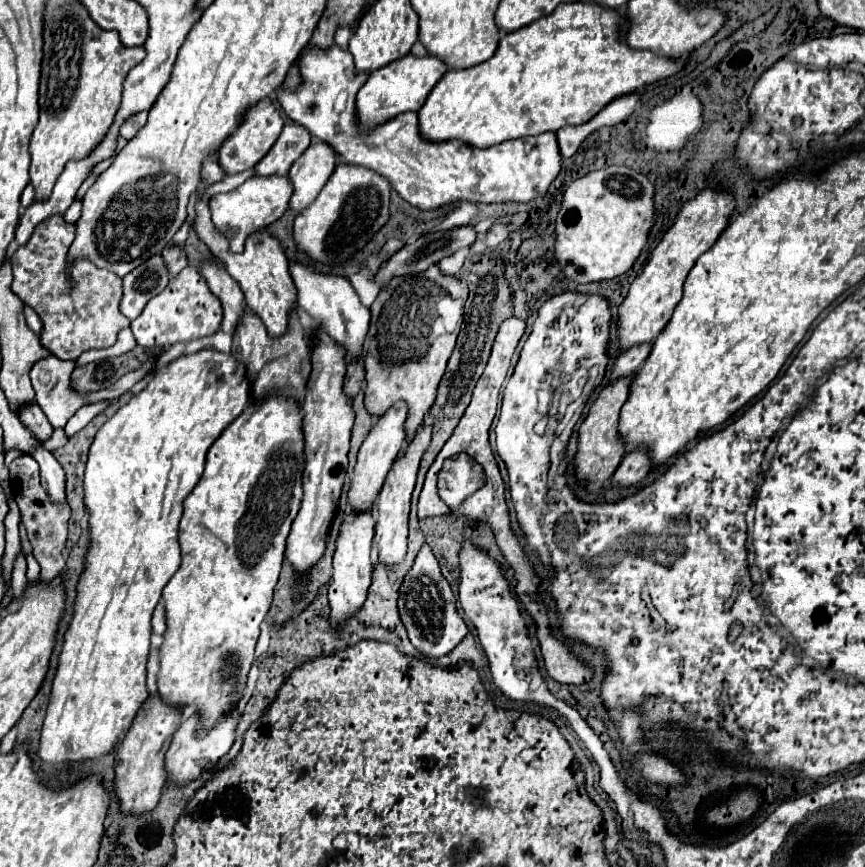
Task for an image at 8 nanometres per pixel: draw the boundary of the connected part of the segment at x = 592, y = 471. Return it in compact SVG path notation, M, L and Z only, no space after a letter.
M622 378L616 380L612 384L608 384L600 396L596 398L596 402L592 404L588 416L584 418L580 430L578 430L578 452L574 456L574 476L578 482L586 482L586 490L588 492L596 492L602 488L602 484L614 474L614 470L618 468L622 456L624 456L624 446L618 438L618 414L622 404L628 398L628 386L632 382L630 378Z

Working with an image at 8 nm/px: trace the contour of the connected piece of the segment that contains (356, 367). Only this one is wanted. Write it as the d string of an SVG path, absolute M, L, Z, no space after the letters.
M348 362L348 370L346 370L346 378L344 378L344 392L346 392L348 400L352 400L360 392L362 380L364 380L362 362Z

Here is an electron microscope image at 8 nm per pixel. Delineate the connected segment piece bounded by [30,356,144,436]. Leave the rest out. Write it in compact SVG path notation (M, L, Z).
M48 356L40 362L34 364L32 372L30 372L30 380L32 380L32 386L34 386L34 392L36 392L36 404L42 408L42 412L46 414L46 418L50 420L50 424L54 428L60 428L64 426L66 434L68 436L74 436L74 432L82 430L98 412L102 412L110 402L100 402L100 400L112 400L112 398L118 398L122 394L126 394L138 380L144 378L144 372L130 372L130 386L124 386L122 390L98 390L98 392L92 392L92 394L82 394L82 392L76 392L72 388L72 382L66 382L70 380L70 374L74 370L74 362L72 360L60 360L60 358L54 358L54 356Z

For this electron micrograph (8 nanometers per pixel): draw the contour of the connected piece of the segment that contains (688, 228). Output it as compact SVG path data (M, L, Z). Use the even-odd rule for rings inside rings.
M702 190L696 198L688 200L676 216L672 228L662 236L660 244L650 252L644 270L634 278L628 296L618 308L618 340L622 352L632 346L656 340L662 328L668 324L676 304L682 298L682 286L696 260L712 248L722 230L726 228L728 216L734 208L734 200L728 194L716 194L712 190Z

